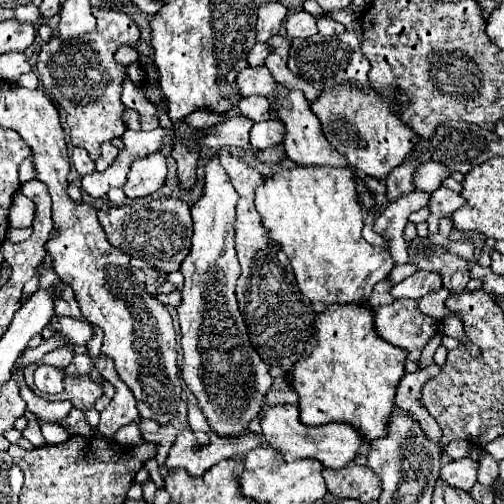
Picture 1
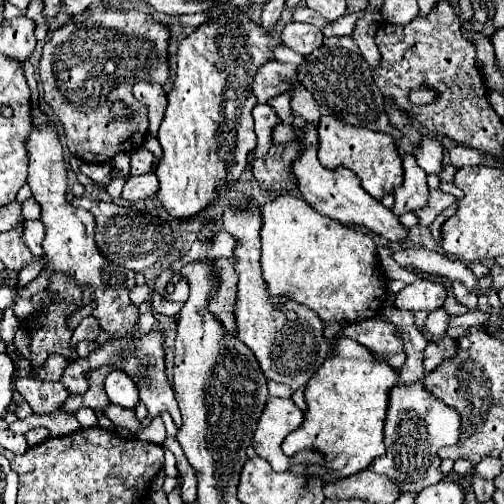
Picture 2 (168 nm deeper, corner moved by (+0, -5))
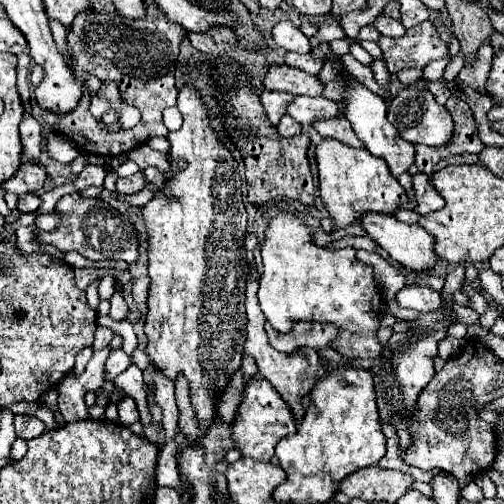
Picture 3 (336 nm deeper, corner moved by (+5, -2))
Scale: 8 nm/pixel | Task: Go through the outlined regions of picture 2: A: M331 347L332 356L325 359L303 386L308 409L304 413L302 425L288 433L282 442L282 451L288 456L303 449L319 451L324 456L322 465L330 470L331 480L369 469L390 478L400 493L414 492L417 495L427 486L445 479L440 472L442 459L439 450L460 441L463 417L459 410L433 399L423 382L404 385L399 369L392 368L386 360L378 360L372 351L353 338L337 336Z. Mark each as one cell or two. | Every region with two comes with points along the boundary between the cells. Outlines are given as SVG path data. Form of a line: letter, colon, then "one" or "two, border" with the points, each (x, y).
A: two, border (400, 380), (389, 392), (387, 412), (383, 426), (385, 451), (369, 464), (369, 468)

